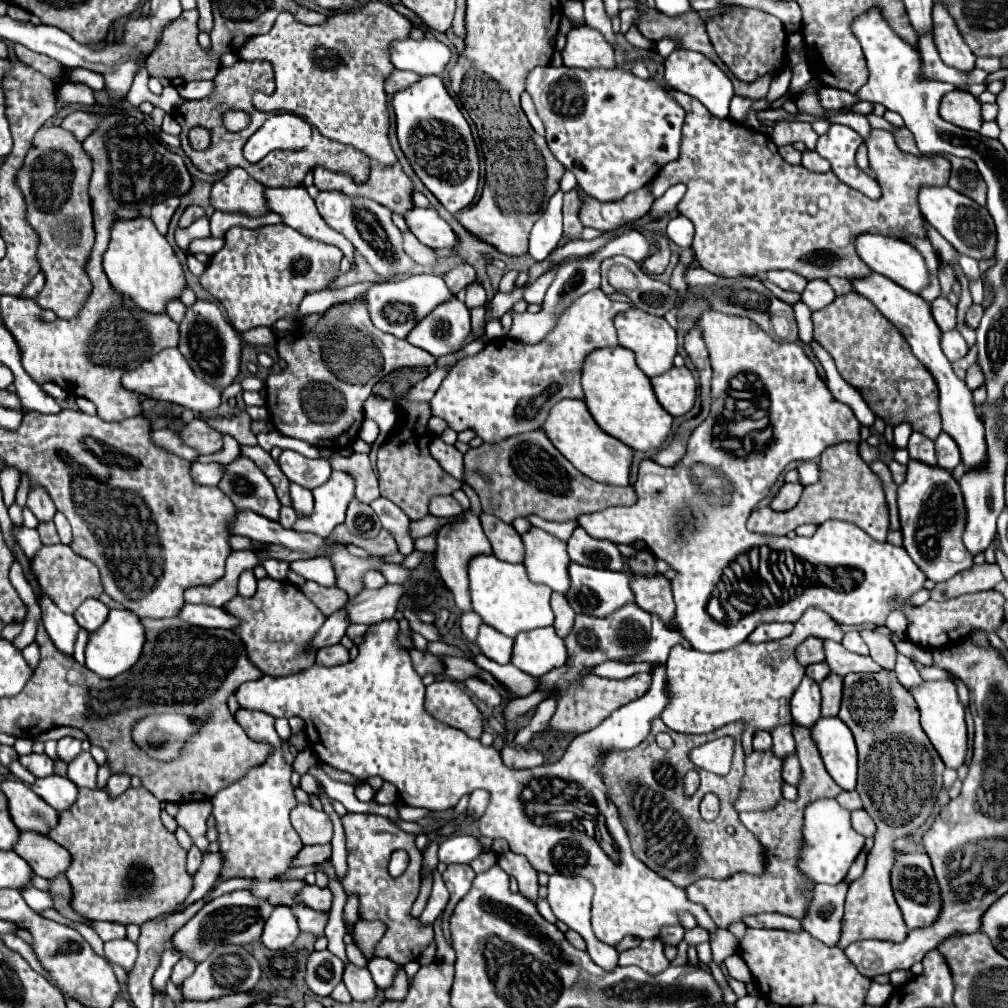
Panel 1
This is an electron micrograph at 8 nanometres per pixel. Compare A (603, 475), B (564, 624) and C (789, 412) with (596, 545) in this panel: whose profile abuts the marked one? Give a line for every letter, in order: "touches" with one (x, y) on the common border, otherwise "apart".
A: apart
B: apart
C: touches (594, 536)

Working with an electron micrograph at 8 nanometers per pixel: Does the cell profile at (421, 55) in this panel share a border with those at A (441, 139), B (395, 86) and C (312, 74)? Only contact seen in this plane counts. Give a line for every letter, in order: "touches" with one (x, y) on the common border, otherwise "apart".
A: touches (431, 74)
B: touches (408, 71)
C: touches (391, 47)

